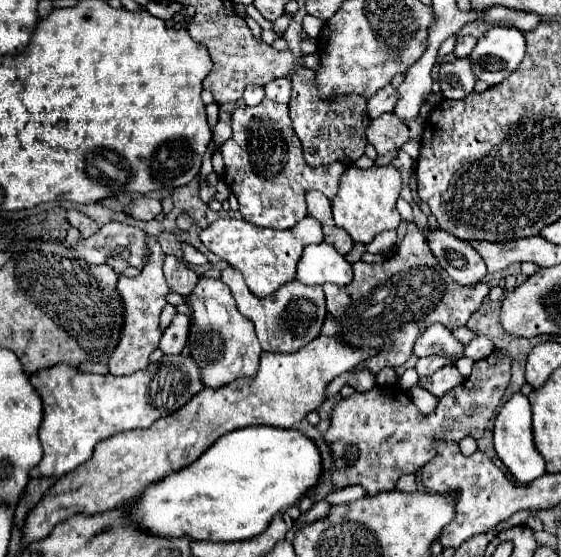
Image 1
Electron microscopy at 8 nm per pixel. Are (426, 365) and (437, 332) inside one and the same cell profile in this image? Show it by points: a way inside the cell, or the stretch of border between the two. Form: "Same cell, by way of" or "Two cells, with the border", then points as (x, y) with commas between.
Two cells, with the border (415, 359), (421, 357), (428, 357), (434, 354), (458, 357)

